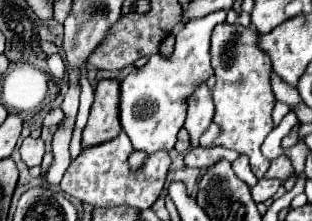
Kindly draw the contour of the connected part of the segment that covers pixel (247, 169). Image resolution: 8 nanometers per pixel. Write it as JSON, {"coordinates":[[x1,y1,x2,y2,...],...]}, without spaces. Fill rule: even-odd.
{"coordinates":[[246,155,239,156,232,164,235,175,237,175,241,181,245,181,249,187,253,187,253,185,257,183,257,177,251,170,249,158]]}

